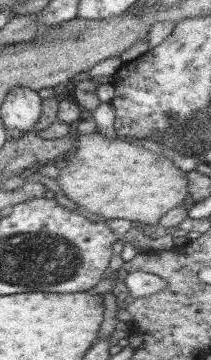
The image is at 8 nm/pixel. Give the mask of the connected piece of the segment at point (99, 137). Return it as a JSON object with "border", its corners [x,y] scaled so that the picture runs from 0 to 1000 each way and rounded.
{"border":[[[469,364],[365,372],[365,381],[370,406],[313,436],[322,456],[284,472],[261,525],[294,528],[389,589],[488,600],[502,614],[597,608],[626,619],[735,631],[796,586],[858,569],[896,547],[882,478],[829,464],[777,431],[597,394],[583,383],[502,386]]]}

